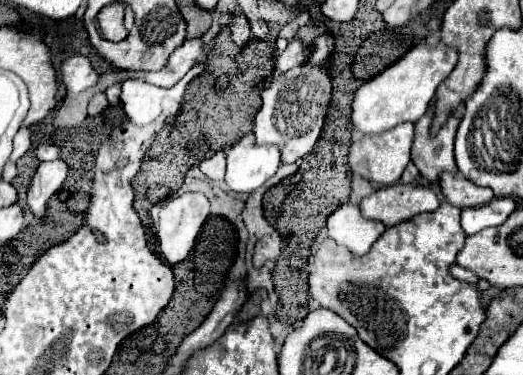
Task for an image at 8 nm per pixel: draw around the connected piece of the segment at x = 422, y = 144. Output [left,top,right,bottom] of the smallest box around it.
[411,108,461,182]

